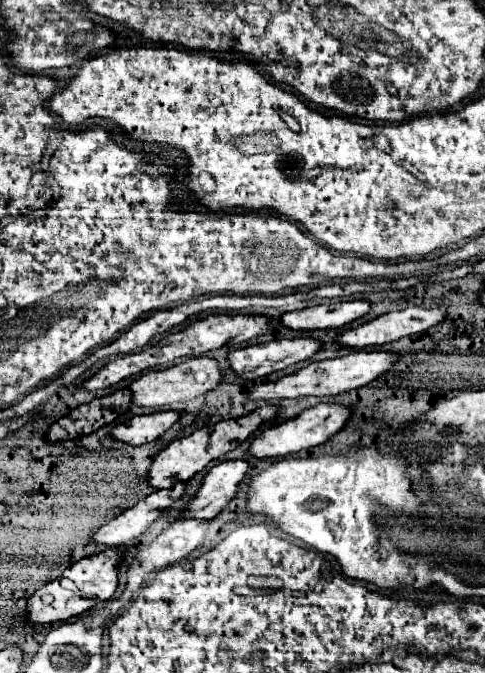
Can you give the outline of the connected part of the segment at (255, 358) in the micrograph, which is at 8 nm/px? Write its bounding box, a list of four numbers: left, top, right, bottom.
[229,337,325,377]

